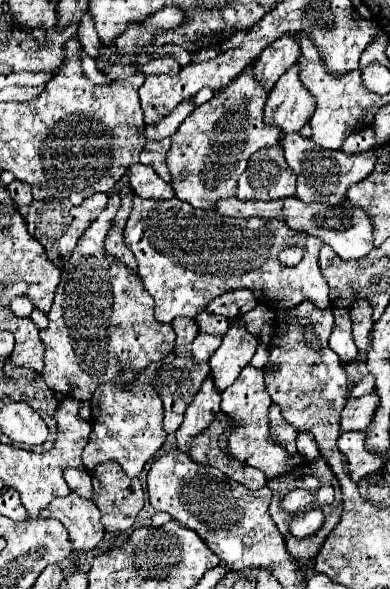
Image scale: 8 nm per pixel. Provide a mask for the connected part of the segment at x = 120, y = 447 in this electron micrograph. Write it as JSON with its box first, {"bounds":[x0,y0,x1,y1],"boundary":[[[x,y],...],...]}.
{"bounds":[82,368,166,478],"boundary":[[[148,368],[134,382],[134,390],[120,390],[114,384],[102,384],[100,390],[90,400],[92,404],[92,434],[90,442],[84,448],[82,464],[88,472],[92,472],[98,464],[118,462],[120,468],[130,476],[138,478],[144,470],[144,464],[160,450],[166,440],[166,430],[162,428],[164,406],[158,392],[152,386],[153,370]]]}

